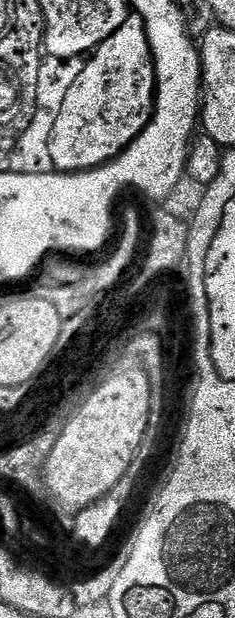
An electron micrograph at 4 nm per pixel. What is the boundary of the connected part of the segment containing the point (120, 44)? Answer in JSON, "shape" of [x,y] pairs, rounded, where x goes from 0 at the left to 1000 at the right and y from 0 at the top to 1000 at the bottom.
{"shape":[[[553,39],[443,74],[443,178],[349,178],[349,172],[332,178],[323,168],[298,168],[298,165],[272,168],[281,178],[264,181],[230,210],[230,223],[200,236],[213,243],[213,256],[255,265],[264,275],[379,273],[383,269],[421,262],[455,265],[523,248],[647,196],[647,184],[660,181],[647,168],[647,107],[638,107],[630,78],[613,71],[621,68],[613,68],[613,58],[596,55],[596,42]]]}

